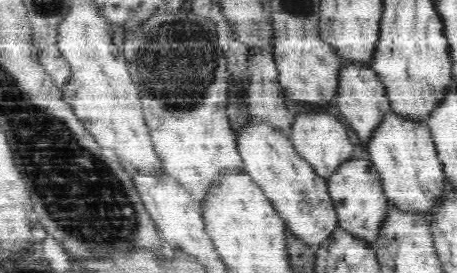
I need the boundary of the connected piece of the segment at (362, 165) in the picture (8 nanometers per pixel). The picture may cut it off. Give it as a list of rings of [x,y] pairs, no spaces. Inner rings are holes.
[[[366,156],[350,159],[344,162],[338,172],[332,174],[327,181],[341,231],[373,246],[374,242],[381,237],[382,228],[386,224],[391,208],[376,166]]]

